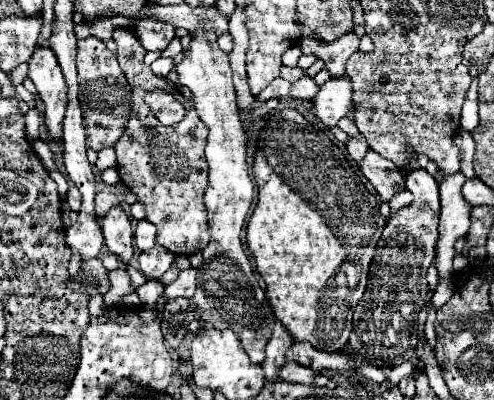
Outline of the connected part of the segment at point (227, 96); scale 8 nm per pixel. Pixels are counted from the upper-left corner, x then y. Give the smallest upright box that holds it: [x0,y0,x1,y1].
[176,28,276,364]

